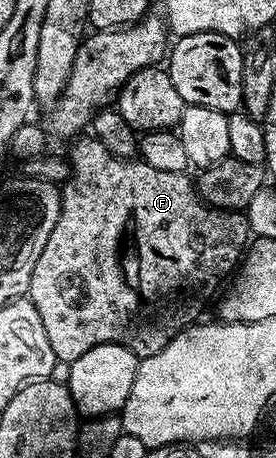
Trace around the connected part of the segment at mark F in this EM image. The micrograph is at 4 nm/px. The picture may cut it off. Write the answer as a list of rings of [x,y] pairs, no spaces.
[[[93,136],[86,137],[80,137],[74,143],[76,146],[72,148],[71,154],[69,153],[71,174],[61,186],[57,224],[53,224],[53,232],[49,232],[49,240],[45,240],[45,248],[41,248],[41,256],[37,256],[37,264],[33,267],[29,297],[37,308],[37,316],[41,316],[41,324],[45,324],[45,336],[49,336],[49,344],[60,363],[75,362],[81,356],[85,356],[89,348],[97,348],[97,344],[128,346],[142,360],[161,352],[161,348],[165,348],[169,340],[173,340],[181,331],[192,325],[198,319],[195,317],[206,308],[207,301],[214,296],[219,281],[240,265],[249,245],[247,219],[242,213],[217,210],[200,200],[196,183],[192,179],[190,182],[186,173],[160,172],[157,168],[149,168],[149,164],[145,164],[142,160],[119,158]]]

